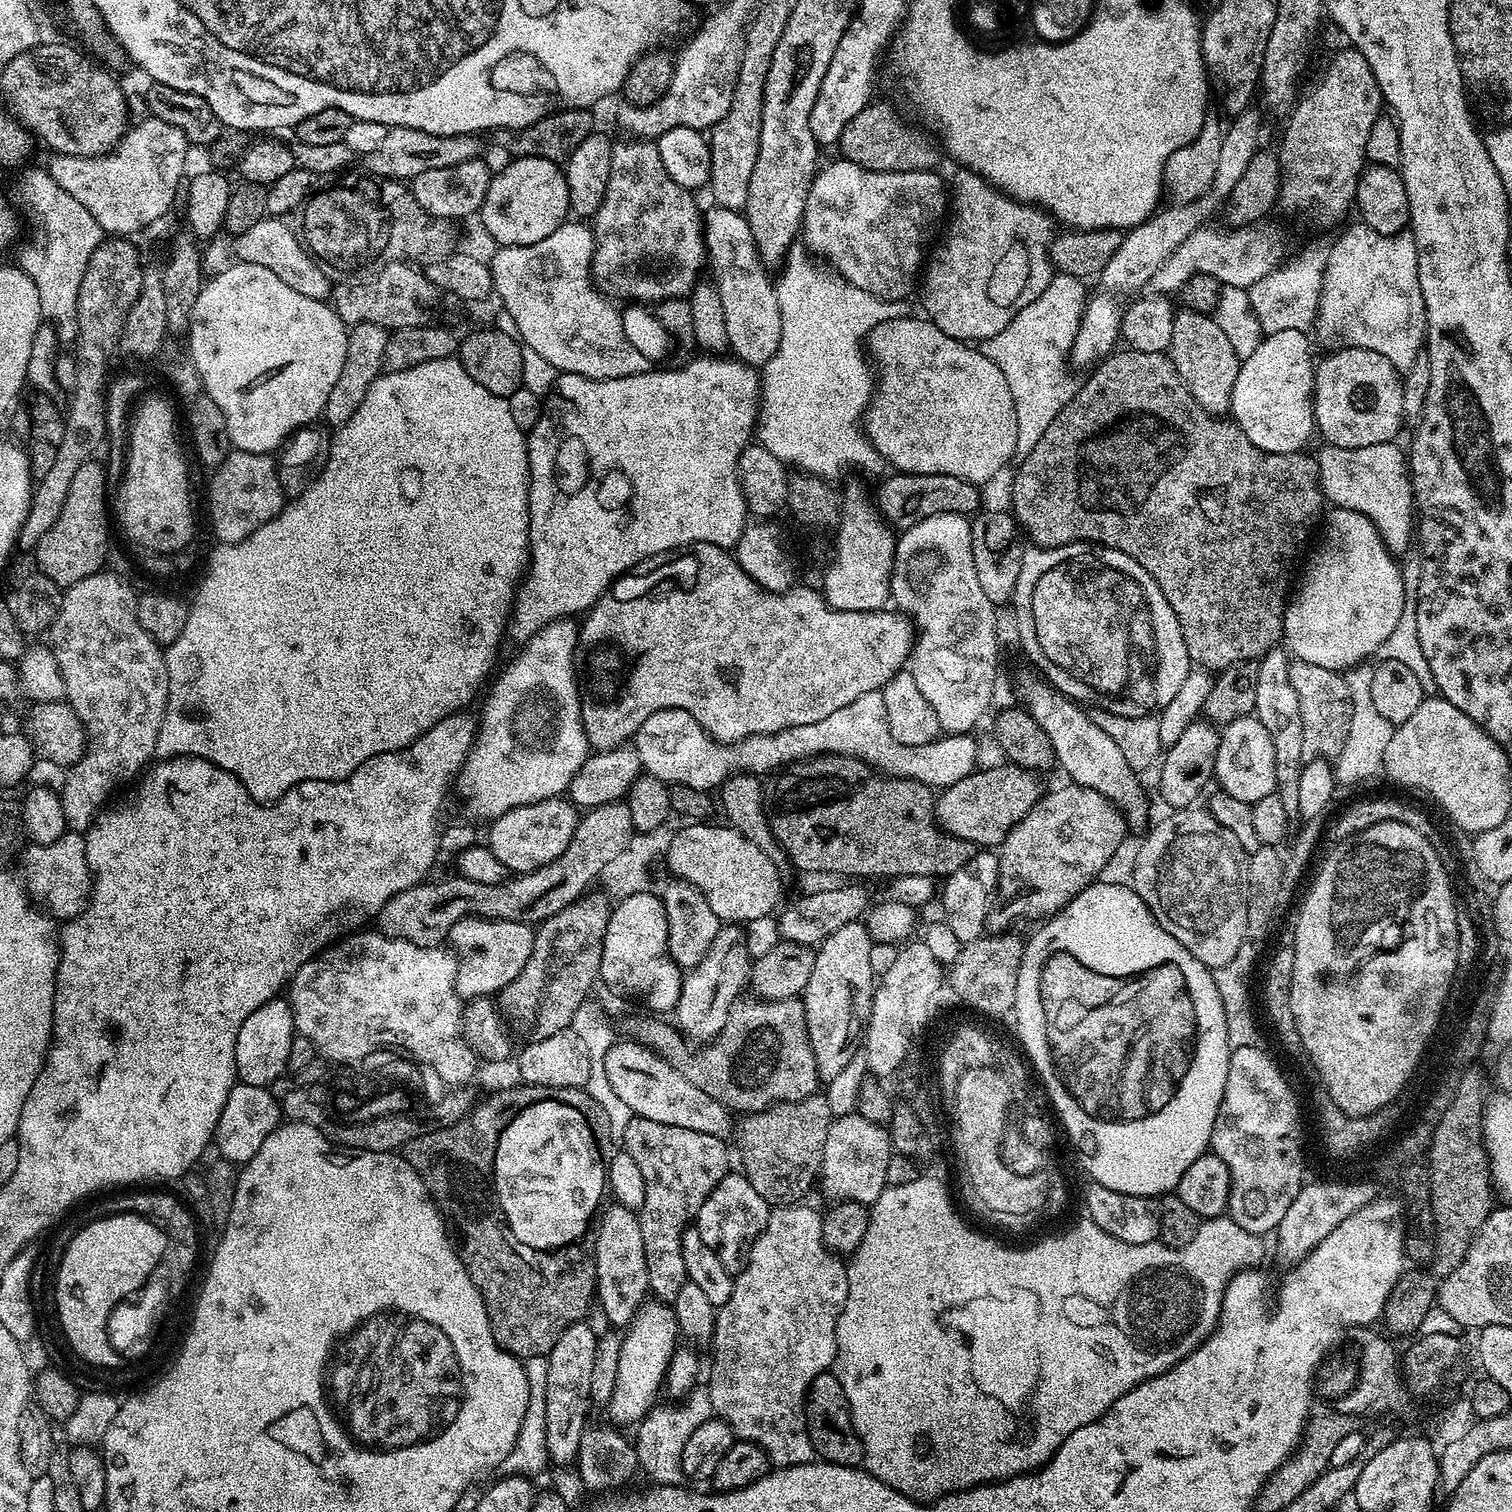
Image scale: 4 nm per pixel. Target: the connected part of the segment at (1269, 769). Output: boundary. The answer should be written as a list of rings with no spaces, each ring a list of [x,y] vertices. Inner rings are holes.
[[[1255,715],[1243,716],[1223,725],[1214,780],[1219,791],[1250,805],[1276,792],[1274,743]]]

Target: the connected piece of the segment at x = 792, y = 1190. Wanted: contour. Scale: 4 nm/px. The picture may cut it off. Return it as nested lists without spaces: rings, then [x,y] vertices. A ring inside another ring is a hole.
[[[824,1094],[808,1096],[789,1104],[773,1104],[765,1112],[749,1112],[739,1117],[734,1144],[740,1147],[738,1160],[739,1163],[740,1160],[744,1163],[743,1175],[747,1176],[750,1186],[754,1186],[758,1194],[762,1194],[769,1206],[801,1203],[805,1199],[804,1195],[814,1188],[822,1166],[822,1154],[826,1150],[826,1136],[830,1134],[833,1119],[834,1115]]]

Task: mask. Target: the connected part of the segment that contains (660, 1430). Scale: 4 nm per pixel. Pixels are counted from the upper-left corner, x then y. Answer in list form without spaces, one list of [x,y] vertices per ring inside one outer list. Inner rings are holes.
[[[705,1387],[692,1389],[683,1399],[684,1404],[672,1408],[670,1406],[654,1406],[649,1413],[637,1424],[634,1435],[637,1465],[646,1472],[655,1485],[674,1485],[679,1487],[684,1480],[681,1470],[681,1454],[690,1436],[698,1428],[713,1419],[713,1403],[710,1402],[709,1392]]]

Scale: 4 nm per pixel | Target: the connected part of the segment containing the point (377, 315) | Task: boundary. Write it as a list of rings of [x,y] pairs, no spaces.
[[[408,262],[385,264],[375,273],[376,284],[356,284],[353,288],[335,289],[334,307],[344,320],[351,326],[354,324],[377,324],[379,328],[395,330],[422,326],[433,318],[432,311],[436,308],[438,289],[428,281],[427,275],[420,272],[419,267]]]

